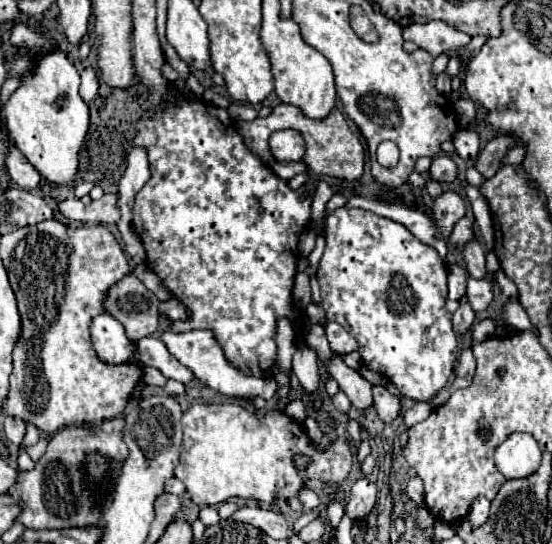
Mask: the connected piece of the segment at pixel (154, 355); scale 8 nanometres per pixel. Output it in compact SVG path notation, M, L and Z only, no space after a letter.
M154 335L144 337L138 341L138 353L144 361L144 365L156 367L166 379L176 379L180 383L188 383L192 381L192 373L188 367L184 367L182 363L178 363L178 359L174 359L168 349L162 345L162 341Z

